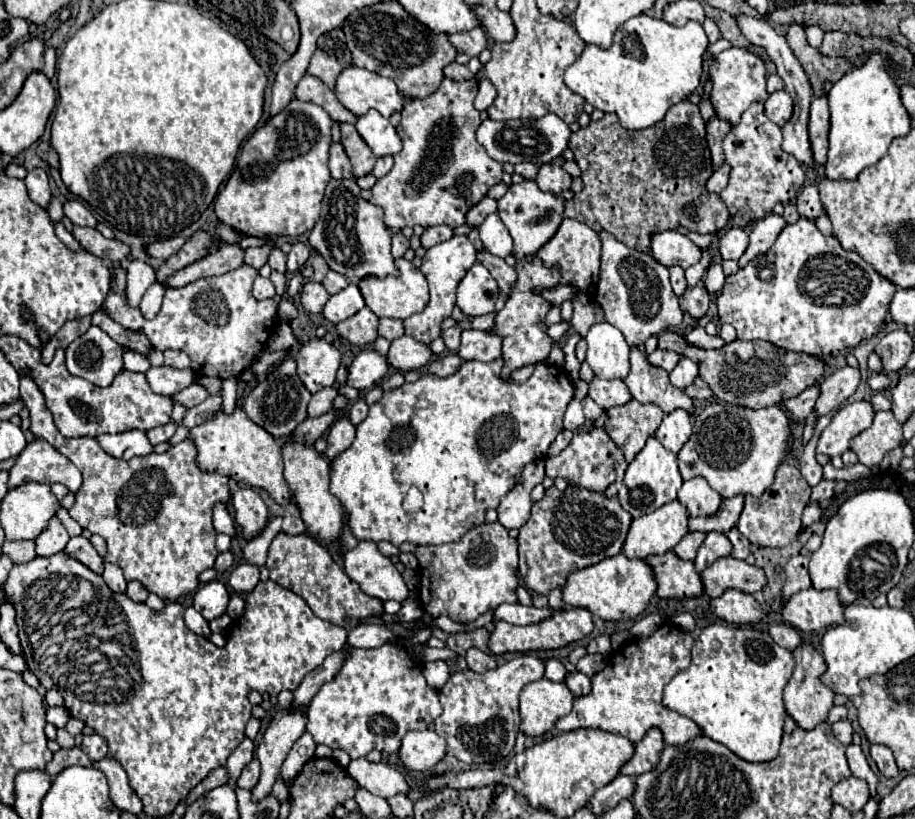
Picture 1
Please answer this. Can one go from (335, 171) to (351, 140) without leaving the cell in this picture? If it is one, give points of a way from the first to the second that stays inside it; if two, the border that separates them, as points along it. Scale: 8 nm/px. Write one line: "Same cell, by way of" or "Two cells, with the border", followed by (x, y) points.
Two cells, with the border (341, 143), (344, 146), (344, 151), (346, 152), (346, 155), (348, 155), (348, 157), (350, 158), (354, 178)

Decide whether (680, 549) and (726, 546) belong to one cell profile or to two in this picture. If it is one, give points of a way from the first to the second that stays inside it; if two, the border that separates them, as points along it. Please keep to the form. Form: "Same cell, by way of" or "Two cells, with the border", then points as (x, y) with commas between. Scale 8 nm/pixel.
Two cells, with the border (694, 562), (694, 559), (696, 559), (698, 549), (700, 548), (700, 545), (704, 542), (704, 539), (706, 538), (707, 534)

